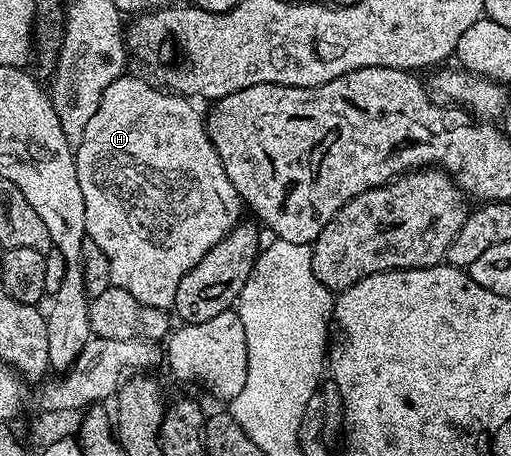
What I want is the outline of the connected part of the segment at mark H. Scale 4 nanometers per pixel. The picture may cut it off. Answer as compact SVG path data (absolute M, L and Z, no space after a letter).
M124 74L113 78L112 83L106 85L102 101L98 101L98 109L94 109L94 117L86 121L82 141L74 147L78 186L82 188L82 201L86 201L86 236L94 241L94 245L98 245L98 249L102 249L102 253L106 253L106 261L110 261L113 287L126 289L126 293L138 297L142 305L168 309L172 307L174 293L178 293L178 281L182 281L182 277L186 277L186 273L190 273L190 269L194 269L194 265L202 261L204 254L214 249L214 245L218 245L218 241L222 241L241 222L242 200L234 185L230 185L230 177L226 177L226 169L214 145L208 140L206 119L202 111L200 115L199 109L195 107L197 104L191 98L171 90L159 91L156 87L148 87L144 79L131 79L128 75L122 75Z

